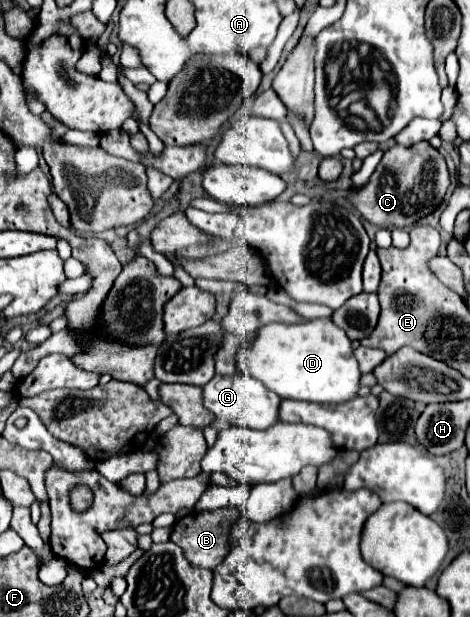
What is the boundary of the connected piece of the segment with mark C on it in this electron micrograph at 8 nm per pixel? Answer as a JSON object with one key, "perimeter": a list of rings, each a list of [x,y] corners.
{"perimeter":[[[420,141],[410,147],[392,145],[384,153],[368,185],[354,191],[350,201],[366,221],[378,227],[410,227],[444,201],[448,187],[450,173],[444,157],[428,141]]]}

